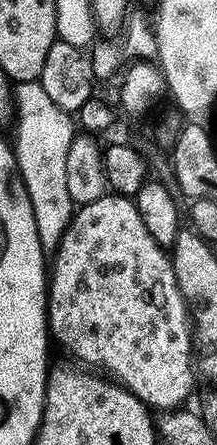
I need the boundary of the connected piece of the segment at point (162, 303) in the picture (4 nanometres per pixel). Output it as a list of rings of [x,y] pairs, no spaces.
[[[106,192],[102,198],[95,200],[95,204],[87,204],[74,213],[69,227],[63,232],[61,243],[57,245],[51,258],[51,269],[47,274],[47,317],[49,333],[56,345],[58,342],[67,353],[74,354],[78,358],[76,361],[82,367],[92,368],[94,371],[108,376],[112,381],[118,382],[120,386],[126,386],[139,401],[154,411],[176,411],[178,408],[184,407],[186,405],[184,402],[192,396],[193,374],[195,378],[195,351],[189,305],[185,303],[185,297],[179,292],[172,257],[167,253],[166,247],[160,246],[155,240],[155,236],[151,236],[151,232],[147,232],[147,224],[143,224],[143,216],[139,216],[137,203],[132,197]]]

